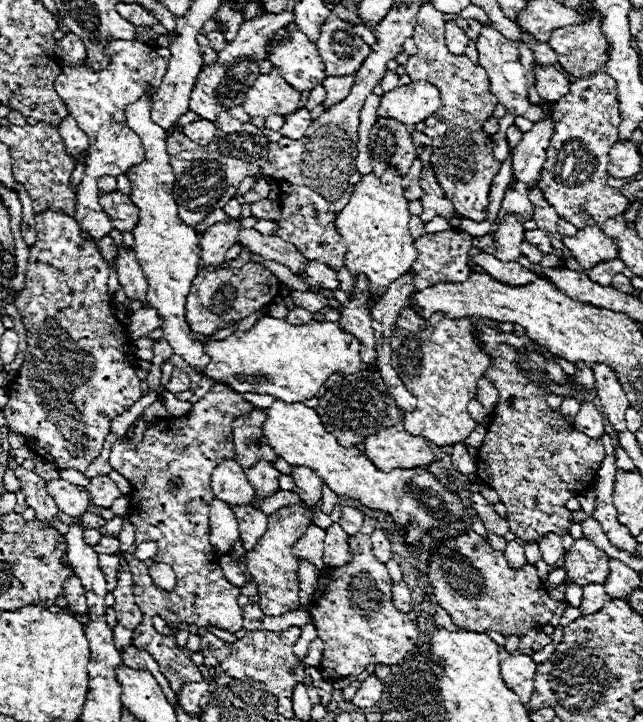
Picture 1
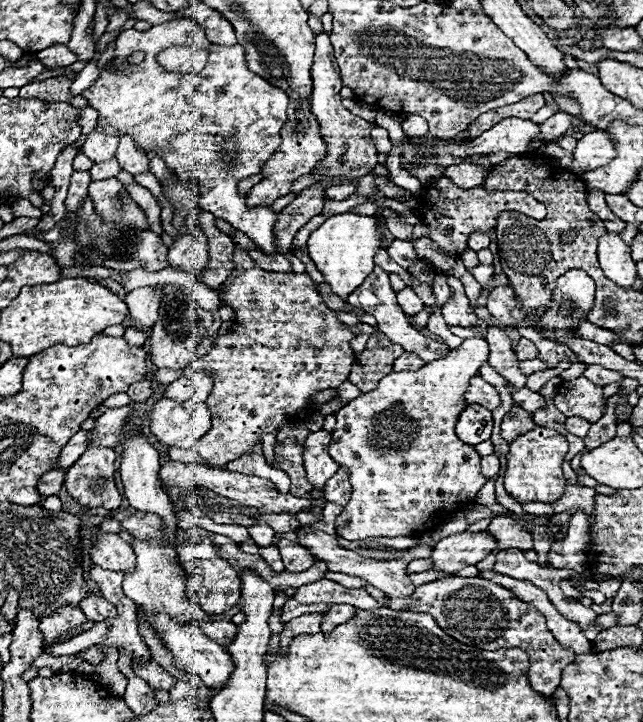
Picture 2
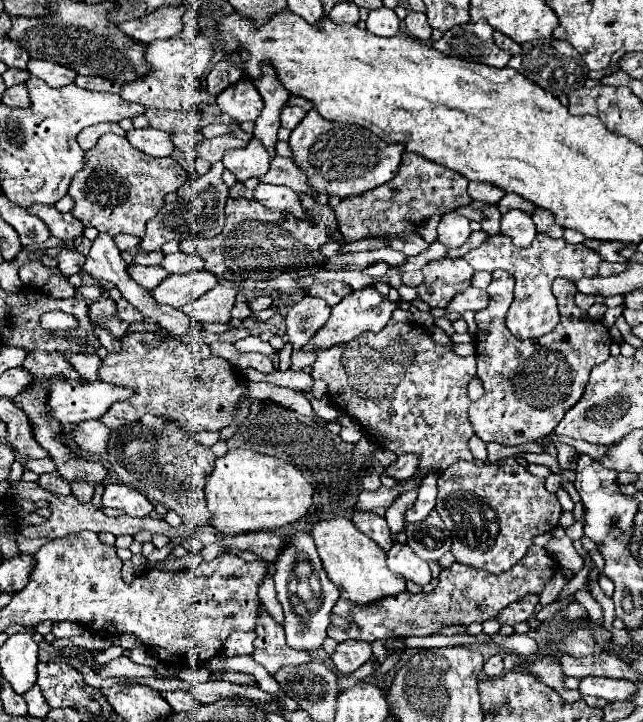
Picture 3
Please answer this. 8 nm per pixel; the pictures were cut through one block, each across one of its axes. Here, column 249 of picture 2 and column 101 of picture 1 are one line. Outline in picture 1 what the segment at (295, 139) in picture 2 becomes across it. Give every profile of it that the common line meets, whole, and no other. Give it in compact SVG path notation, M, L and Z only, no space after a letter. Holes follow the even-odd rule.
M110 192L100 194L100 204L104 206L104 212L112 218L112 228L120 232L132 232L140 220L138 208L130 202L126 194Z

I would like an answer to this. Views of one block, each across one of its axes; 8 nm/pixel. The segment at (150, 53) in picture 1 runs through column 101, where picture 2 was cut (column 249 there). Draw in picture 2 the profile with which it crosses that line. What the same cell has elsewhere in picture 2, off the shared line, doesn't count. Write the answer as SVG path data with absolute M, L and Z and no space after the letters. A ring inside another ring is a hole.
M176 18L158 26L152 26L150 30L138 32L134 28L123 31L114 44L115 52L110 61L110 67L104 67L100 80L96 80L94 86L90 86L82 96L87 99L89 106L98 112L98 130L104 134L114 134L122 130L124 134L130 134L134 142L142 150L154 150L170 170L176 170L180 178L192 180L198 186L200 194L200 208L212 212L216 218L226 220L232 224L232 228L244 232L258 250L266 254L276 254L276 234L274 224L278 214L268 204L260 206L248 206L244 202L246 194L238 192L238 182L260 174L262 166L268 162L268 158L274 154L274 150L280 146L280 130L286 122L286 108L288 108L288 94L284 90L268 84L264 78L252 74L244 60L244 48L240 44L234 44L230 48L212 44L200 24L192 18ZM170 46L198 46L198 48L210 48L208 64L198 74L174 74L166 72L158 66L156 54L170 48ZM132 52L146 52L146 58L138 66L124 65L126 56ZM224 142L228 150L232 150L232 162L220 160L220 150L224 146L216 146Z

